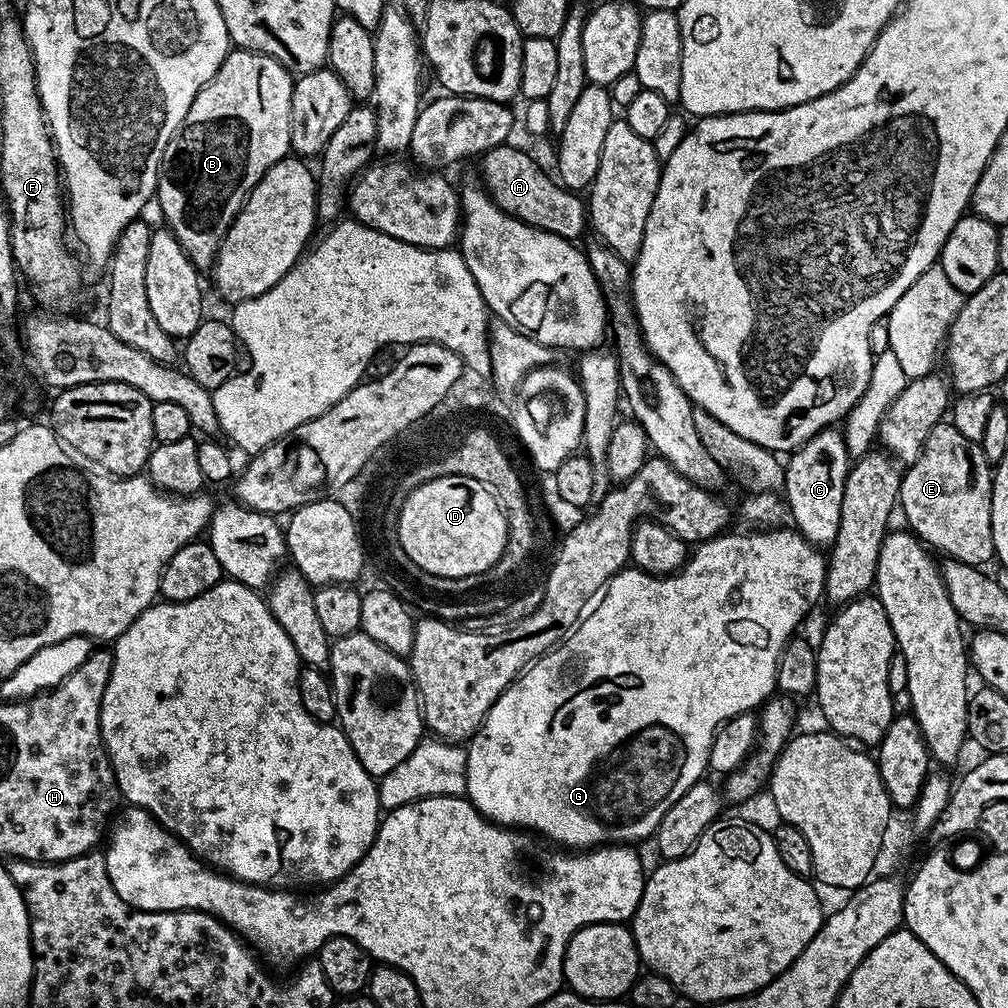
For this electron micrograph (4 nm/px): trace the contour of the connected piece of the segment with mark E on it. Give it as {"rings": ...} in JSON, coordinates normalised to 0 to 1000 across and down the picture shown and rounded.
{"rings":[[[942,419],[927,423],[915,450],[900,461],[893,478],[891,504],[901,515],[900,523],[922,545],[938,548],[938,553],[946,556],[976,562],[988,546],[984,533],[984,470],[982,458],[969,438],[954,435]]]}

